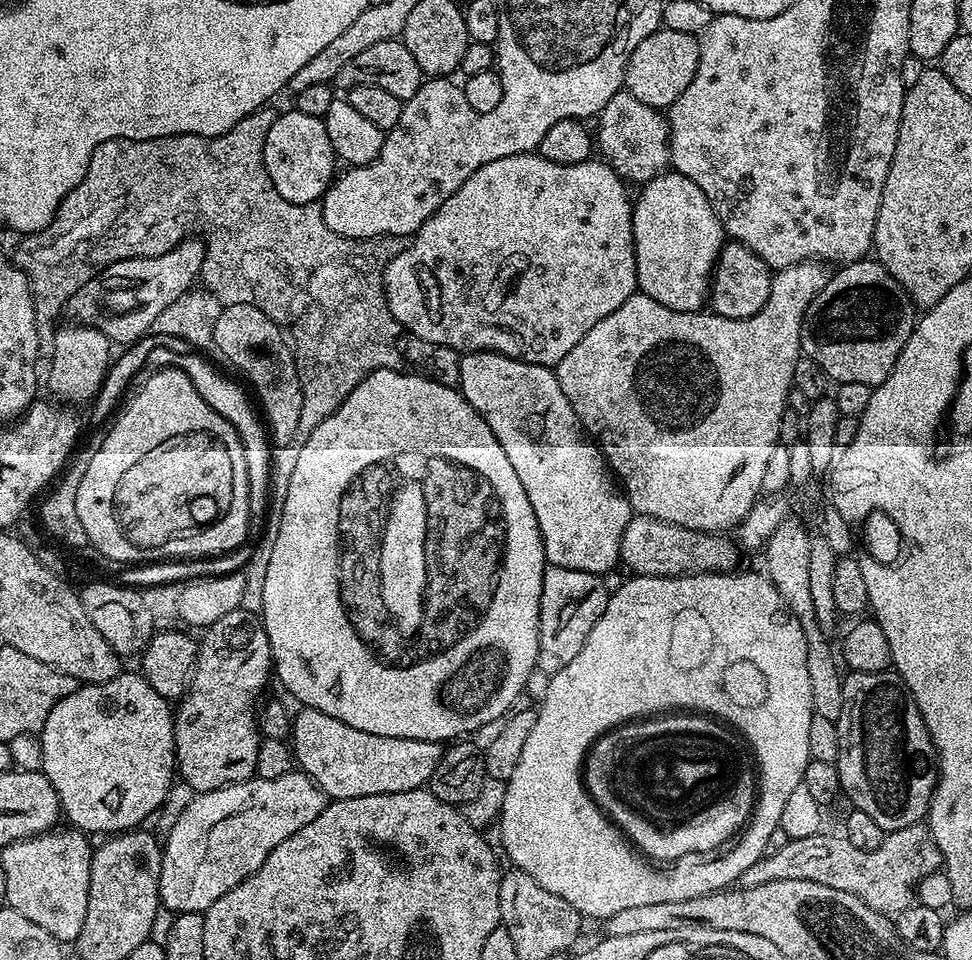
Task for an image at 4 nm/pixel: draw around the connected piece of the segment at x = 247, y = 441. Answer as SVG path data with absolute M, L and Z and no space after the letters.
M233 378L229 384L216 384L214 394L216 394L212 398L214 410L218 410L218 414L222 414L222 418L226 418L226 422L230 422L230 426L234 426L244 447L246 474L248 475L248 511L250 513L248 526L253 533L259 534L264 530L264 521L268 511L268 493L272 479L273 449L270 447L266 424L253 397L249 395L245 385L239 379Z

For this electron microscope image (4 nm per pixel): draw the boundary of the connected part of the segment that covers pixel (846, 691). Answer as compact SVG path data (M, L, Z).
M891 671L854 672L843 677L842 712L836 720L838 730L838 758L836 769L840 775L843 795L848 796L851 807L862 814L870 814L884 833L902 830L902 826L919 824L927 817L928 807L934 803L932 796L938 792L938 753L926 730L912 693L903 680Z

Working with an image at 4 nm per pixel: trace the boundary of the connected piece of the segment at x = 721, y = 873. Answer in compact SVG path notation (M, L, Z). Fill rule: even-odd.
M737 570L737 571L735 571L735 572L693 572L693 573L691 573L691 574L689 574L689 575L687 575L687 576L637 576L637 575L633 575L633 576L632 576L632 577L631 577L631 578L628 578L628 579L632 579L632 580L628 580L628 581L626 581L626 582L625 582L625 584L624 584L624 585L622 585L622 586L621 586L621 588L620 588L620 589L618 589L618 590L617 590L617 592L616 592L616 589L615 589L615 591L613 591L613 592L612 592L612 593L611 593L611 595L609 595L609 597L608 597L608 605L607 605L607 606L606 606L606 610L602 610L602 618L598 618L598 622L594 622L594 630L590 630L590 638L586 638L586 643L584 643L584 644L583 644L583 645L582 645L582 650L578 650L578 654L577 654L577 656L575 656L575 657L574 657L574 659L572 659L572 660L571 660L571 661L570 661L570 662L569 662L569 663L568 663L568 664L567 664L567 665L566 665L566 666L562 666L562 670L558 670L558 671L557 671L557 672L553 672L553 673L551 673L551 675L549 675L549 676L548 676L548 677L547 677L547 680L548 680L548 685L546 685L546 686L545 686L545 688L544 688L544 701L542 701L542 702L541 702L541 704L538 704L538 711L537 711L537 713L536 713L536 721L535 721L535 722L534 722L534 730L530 730L530 738L526 738L526 746L525 746L525 748L523 748L523 750L522 750L522 758L521 758L521 759L520 759L520 761L519 761L519 762L518 762L518 767L517 767L517 769L515 769L515 770L514 770L514 774L510 774L510 778L509 778L509 779L508 779L508 780L507 780L507 781L506 781L506 786L505 786L505 801L504 801L504 802L502 802L502 808L501 808L501 810L500 810L500 815L499 815L499 817L498 817L498 825L499 825L499 824L500 824L500 844L501 844L501 845L500 845L500 844L499 844L499 847L500 847L500 848L501 848L501 849L502 849L502 852L503 852L503 848L502 848L502 847L504 847L504 852L505 852L505 854L506 854L506 855L508 855L508 860L509 860L509 861L508 861L508 862L507 862L507 863L508 863L508 864L509 864L509 865L511 865L511 867L514 867L514 868L517 868L517 869L518 869L518 870L522 870L522 871L523 871L523 872L525 872L525 873L526 873L526 874L530 874L530 878L534 878L534 882L538 882L538 886L542 886L542 890L550 890L550 894L558 894L558 898L562 898L562 902L570 902L570 906L574 906L574 910L575 910L575 911L576 911L576 912L578 912L578 913L580 913L580 915L581 915L581 917L584 917L584 918L588 918L588 916L593 916L593 918L594 918L594 919L596 919L596 920L597 920L597 922L603 922L603 921L605 921L605 920L607 920L607 919L608 919L608 917L610 917L610 916L613 916L613 915L614 915L614 914L618 914L618 910L627 910L627 909L628 909L628 908L629 908L629 906L646 906L646 905L647 905L647 904L649 904L649 903L650 903L650 902L654 902L654 903L655 903L655 904L657 904L657 903L658 903L658 902L686 902L686 901L687 901L687 900L689 900L689 899L690 899L690 898L702 898L702 894L710 894L710 893L711 893L711 892L723 892L723 891L725 891L725 890L727 890L727 889L729 889L729 888L731 888L731 887L733 887L733 885L735 885L735 884L736 884L736 883L737 883L737 881L739 881L739 879L740 879L740 876L741 876L741 874L743 874L743 872L744 872L744 871L746 871L746 870L747 870L747 868L749 868L749 866L754 866L754 862L758 862L758 861L759 861L759 860L761 860L761 858L762 858L762 857L764 857L764 854L763 854L763 850L764 850L764 849L765 849L765 847L766 847L766 841L767 841L767 840L769 840L769 836L771 836L771 835L773 835L773 831L774 831L774 830L776 830L776 829L778 829L778 828L779 828L779 827L780 827L780 823L781 823L781 822L782 822L782 810L783 810L783 808L784 808L784 807L786 807L786 802L787 802L787 800L789 800L789 799L790 799L790 794L794 794L794 790L798 790L798 786L799 786L799 785L800 785L800 784L802 784L802 783L804 783L804 775L805 775L805 774L806 774L806 766L807 766L807 765L808 765L808 762L809 762L809 760L811 760L811 759L812 759L812 755L811 755L811 754L810 754L810 722L811 722L811 721L812 721L812 718L813 718L813 715L814 715L814 713L813 713L813 707L812 707L812 700L811 700L811 690L810 690L810 675L809 675L809 671L808 671L808 669L807 669L807 668L805 668L805 644L806 644L806 635L804 635L804 634L803 634L803 628L802 628L802 626L800 626L800 625L799 625L799 622L798 622L798 618L796 618L796 617L795 617L795 616L794 616L794 614L793 614L793 613L792 613L792 612L791 612L791 610L790 610L790 609L788 609L788 608L787 608L787 602L786 602L786 601L784 601L784 600L783 600L783 598L782 598L782 595L781 595L781 594L780 594L780 593L779 593L779 592L778 592L778 590L776 590L776 589L775 589L775 586L774 586L774 582L772 582L772 581L771 581L771 580L770 580L770 579L768 579L768 577L767 577L767 575L765 575L765 573L764 573L764 572L763 572L763 571L760 571L760 570L759 570L759 572L744 572L744 571L745 571L745 570ZM664 704L700 704L700 708L712 708L712 712L724 712L724 716L728 716L728 720L736 720L736 724L740 724L740 728L744 728L744 732L748 732L748 736L752 736L752 744L756 744L756 752L760 752L760 764L764 764L764 796L760 796L760 812L756 812L756 820L752 820L752 828L748 828L748 836L744 836L744 840L740 840L740 848L736 848L736 852L728 852L728 856L724 856L724 860L708 860L708 856L700 856L700 855L698 855L698 854L694 854L694 855L693 855L693 856L687 856L687 857L686 857L686 858L684 858L684 864L680 864L680 868L676 868L676 872L672 872L672 871L671 871L671 870L670 870L670 869L669 869L669 868L667 868L667 869L666 869L666 871L664 871L664 872L652 872L652 868L644 868L644 864L636 864L636 860L632 860L632 856L628 856L628 848L624 848L624 844L620 844L620 840L616 840L616 832L612 832L612 828L608 828L608 824L604 824L604 820L600 820L600 816L596 816L596 812L592 812L592 804L588 804L588 800L584 800L584 792L580 792L580 784L576 784L576 764L580 764L580 752L584 752L584 744L588 744L588 740L592 740L592 736L596 736L596 732L600 732L600 728L604 728L604 724L612 724L612 720L620 720L620 716L632 716L632 712L644 712L644 708L664 708Z

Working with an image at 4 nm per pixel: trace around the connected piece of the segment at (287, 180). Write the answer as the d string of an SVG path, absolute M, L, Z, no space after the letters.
M295 110L281 111L274 126L270 126L270 134L266 134L264 165L270 182L274 182L274 190L278 190L286 202L317 203L338 172L336 151L330 146L330 134L326 134L323 119Z

